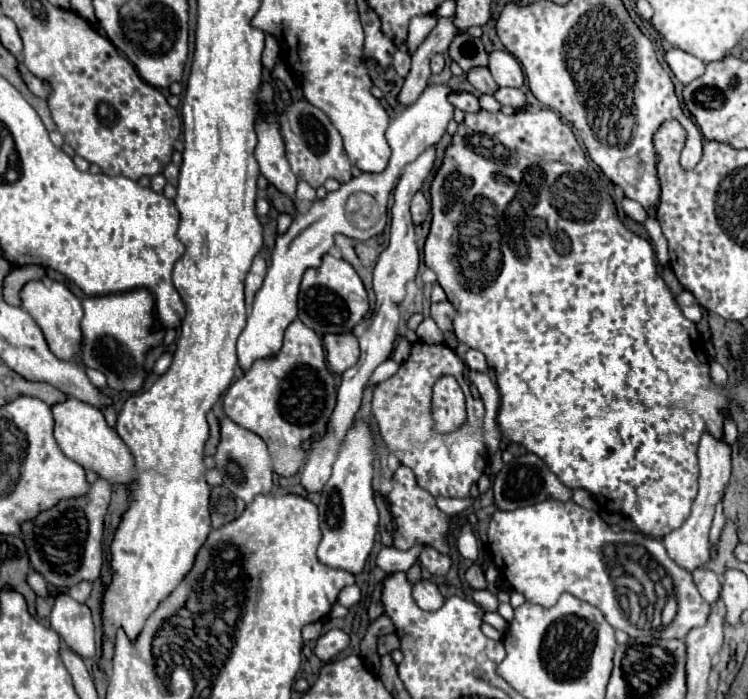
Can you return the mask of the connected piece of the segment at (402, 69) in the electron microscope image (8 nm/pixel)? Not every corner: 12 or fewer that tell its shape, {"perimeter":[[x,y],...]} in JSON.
{"perimeter":[[406,50],[394,54],[394,70],[400,76],[410,72],[410,54]]}

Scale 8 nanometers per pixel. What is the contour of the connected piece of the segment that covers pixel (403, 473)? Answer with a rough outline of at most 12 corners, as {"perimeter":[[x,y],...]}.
{"perimeter":[[394,472],[390,512],[394,548],[434,546],[448,554],[448,516],[416,484]]}

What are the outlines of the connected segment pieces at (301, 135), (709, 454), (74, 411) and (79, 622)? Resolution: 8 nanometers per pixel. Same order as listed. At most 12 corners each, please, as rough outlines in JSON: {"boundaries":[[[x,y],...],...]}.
{"boundaries":[[[306,100],[280,116],[288,162],[320,188],[348,182],[342,136]],[[704,434],[700,490],[680,528],[662,538],[686,570],[710,560],[714,508],[730,478],[730,446]],[[52,406],[66,458],[110,484],[136,480],[134,456],[100,408]],[[56,596],[50,624],[78,656],[94,658],[86,604]]]}

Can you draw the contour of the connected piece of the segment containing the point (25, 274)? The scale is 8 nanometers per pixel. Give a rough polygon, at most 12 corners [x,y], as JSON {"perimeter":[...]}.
{"perimeter":[[42,266],[14,268],[4,282],[4,300],[20,306],[20,290],[30,280],[42,280]]}

